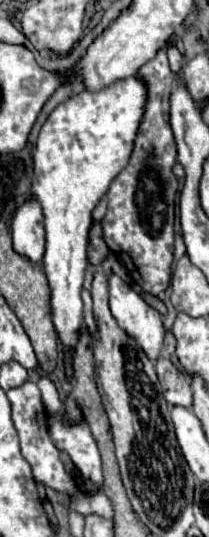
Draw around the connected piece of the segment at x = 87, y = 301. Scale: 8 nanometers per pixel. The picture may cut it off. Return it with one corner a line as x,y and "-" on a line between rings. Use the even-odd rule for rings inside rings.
82,291
82,299
84,299
84,321
86,321
90,337
94,337
96,323
94,323
94,317
92,317
92,297
90,297
88,291

